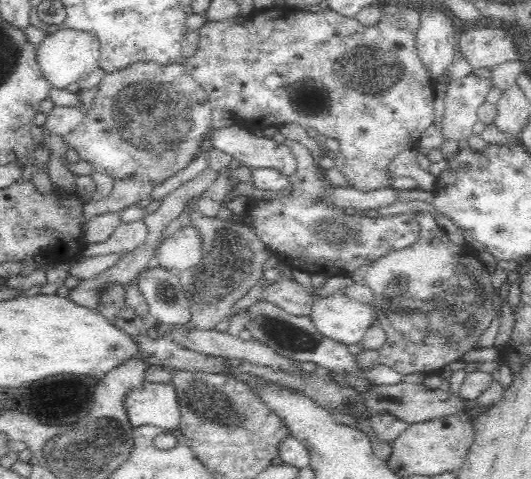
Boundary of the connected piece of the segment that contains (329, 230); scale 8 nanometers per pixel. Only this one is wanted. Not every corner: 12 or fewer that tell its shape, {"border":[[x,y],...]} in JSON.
{"border":[[301,142],[289,198],[253,201],[258,238],[282,263],[349,274],[412,245],[412,214],[347,216]]}

